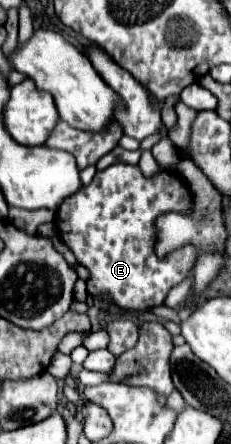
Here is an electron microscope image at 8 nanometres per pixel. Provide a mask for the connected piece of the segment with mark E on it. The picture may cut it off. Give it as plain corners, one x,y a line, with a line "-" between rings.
116,162
106,170
98,170
88,186
82,186
76,194
68,196
56,212
56,226
64,244
76,254
76,260
90,270
88,294
96,296
106,292
120,308
126,310
148,310
162,304
170,288
180,284
190,272
194,262
194,248
184,248
170,254
166,260
158,260
154,254
154,220
166,212
188,212
188,208
192,208
190,204
192,196
178,176
160,172
154,178
144,178
138,166
124,162

